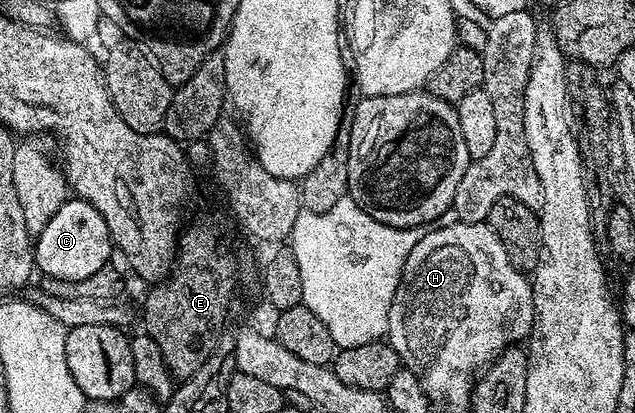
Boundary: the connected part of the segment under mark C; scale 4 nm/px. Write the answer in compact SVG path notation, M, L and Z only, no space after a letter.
M68 198L56 214L48 221L48 226L40 230L33 241L34 263L43 277L51 276L68 282L80 282L100 270L100 266L111 263L112 241L108 222L87 200Z

